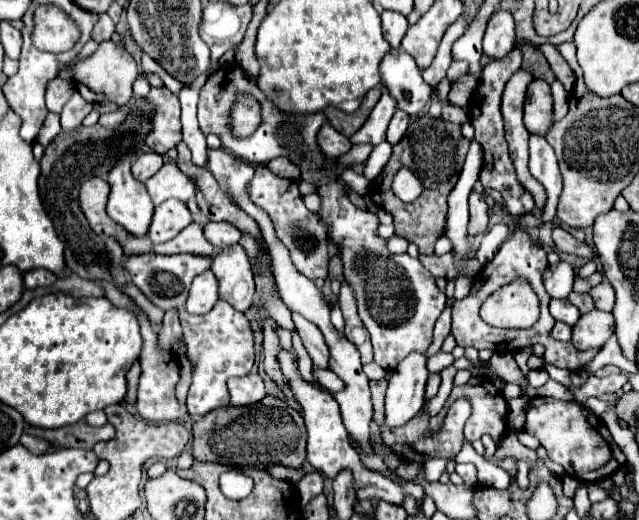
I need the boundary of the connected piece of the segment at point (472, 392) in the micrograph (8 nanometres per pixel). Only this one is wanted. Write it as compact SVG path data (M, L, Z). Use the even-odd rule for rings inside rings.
M472 377L464 387L454 387L445 405L438 415L430 417L430 433L438 433L442 427L443 411L448 411L449 406L456 399L468 399L472 405L472 415L466 421L464 436L466 441L473 443L488 433L496 441L506 433L506 399L498 393L498 389L490 383L488 377Z

